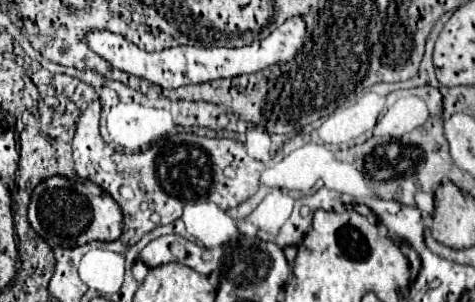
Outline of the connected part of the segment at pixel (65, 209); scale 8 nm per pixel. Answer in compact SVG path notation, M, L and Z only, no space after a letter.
M51 177L39 183L29 201L27 219L51 247L79 247L89 241L117 241L123 231L123 213L111 195L85 179Z

